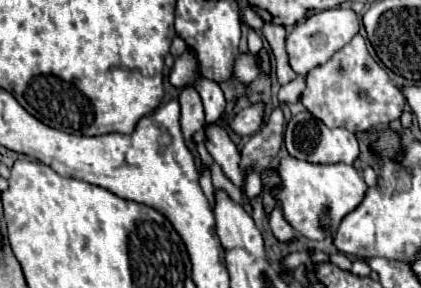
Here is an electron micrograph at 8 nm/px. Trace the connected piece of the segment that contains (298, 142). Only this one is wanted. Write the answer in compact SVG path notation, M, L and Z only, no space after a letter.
M309 111L291 117L285 129L285 147L291 157L309 163L353 163L359 155L359 143L355 133L347 129L329 129L323 121L315 119Z

